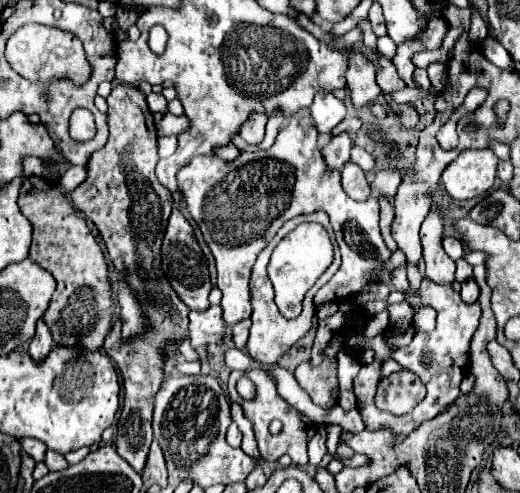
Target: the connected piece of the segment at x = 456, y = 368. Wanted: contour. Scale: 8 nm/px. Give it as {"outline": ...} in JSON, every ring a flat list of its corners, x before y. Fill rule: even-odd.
{"outline":[[428,279,422,281,418,291,408,289,408,291,404,291,404,295,406,295,406,301,410,303,410,307,414,311,418,307,432,307,438,313,434,331,416,331,414,339,408,347,392,351,392,359,396,363,400,363,404,369,414,371,420,377,420,381,426,385,428,393,426,393,424,401,414,409,414,413,408,413,404,417,396,417,388,411,376,409,374,397,376,397,376,387,378,387,378,381,380,381,380,369,382,369,384,361,372,361,370,365,360,369,358,377,354,379,354,393,356,393,356,399,358,399,358,411,362,415,362,421,364,421,366,429,392,429,392,433,408,435,408,433,416,431,424,421,430,421,432,417,436,417,442,407,446,407,448,403,452,403,460,395,460,383,462,383,462,379,466,375,466,369,468,369,470,341,472,341,472,335,478,329,480,305,478,303,476,305,466,305,466,303,462,303,460,295,452,289,452,285,436,285,434,281,428,281],[424,353,432,355,432,367,422,367,420,359,422,359],[356,381,358,381,360,391,356,391],[362,389,364,391,368,389,368,391,364,393]]}

